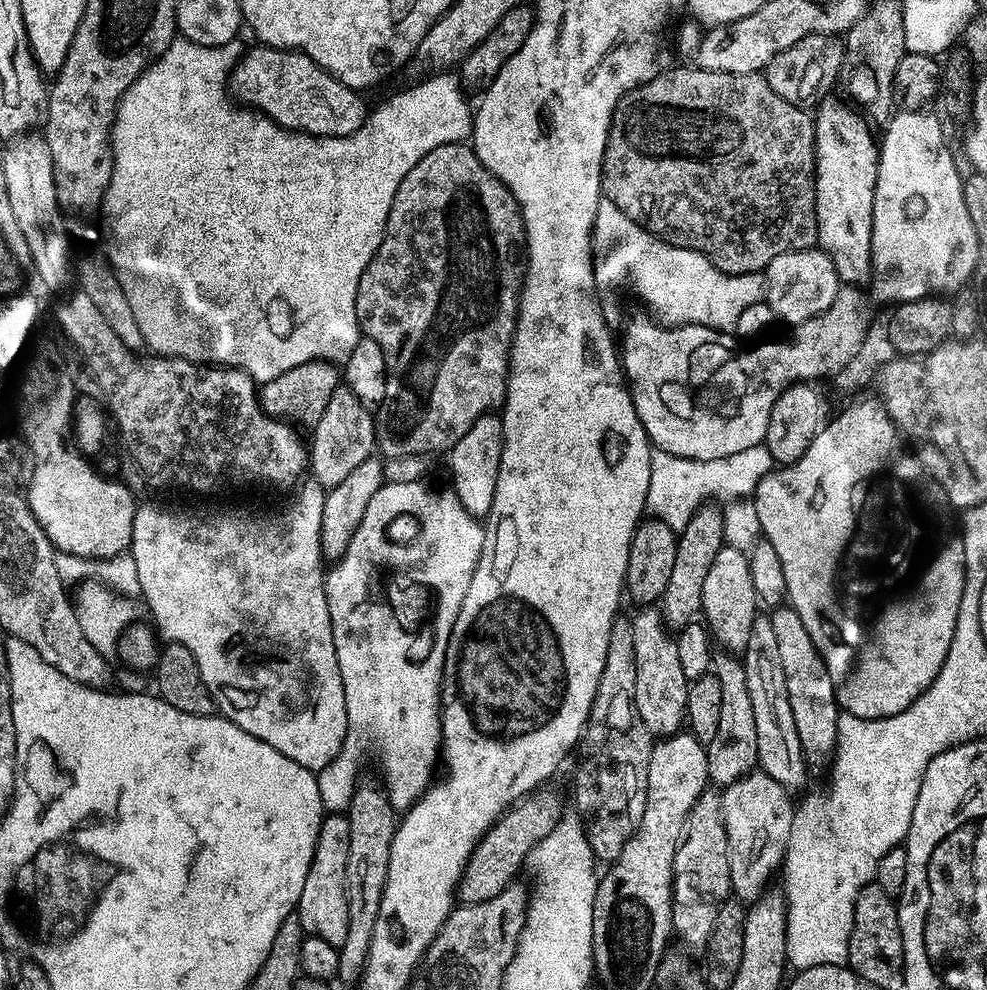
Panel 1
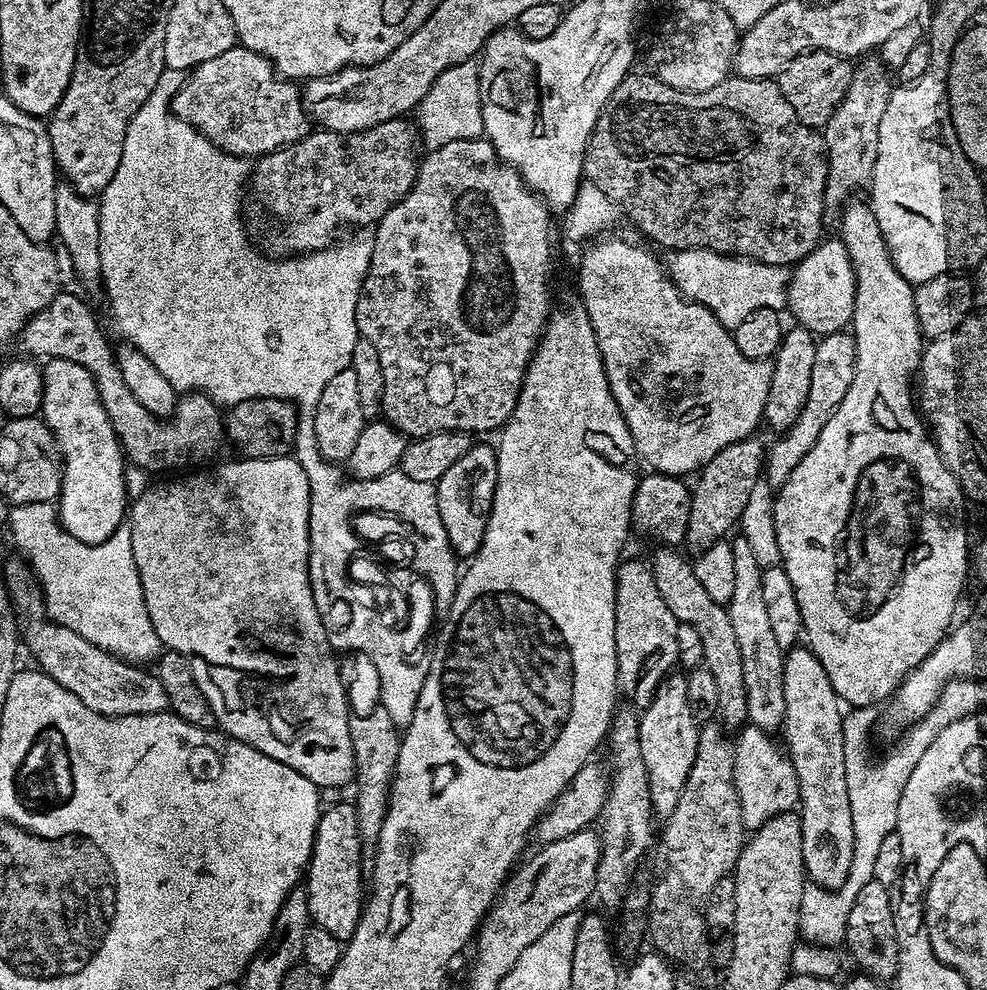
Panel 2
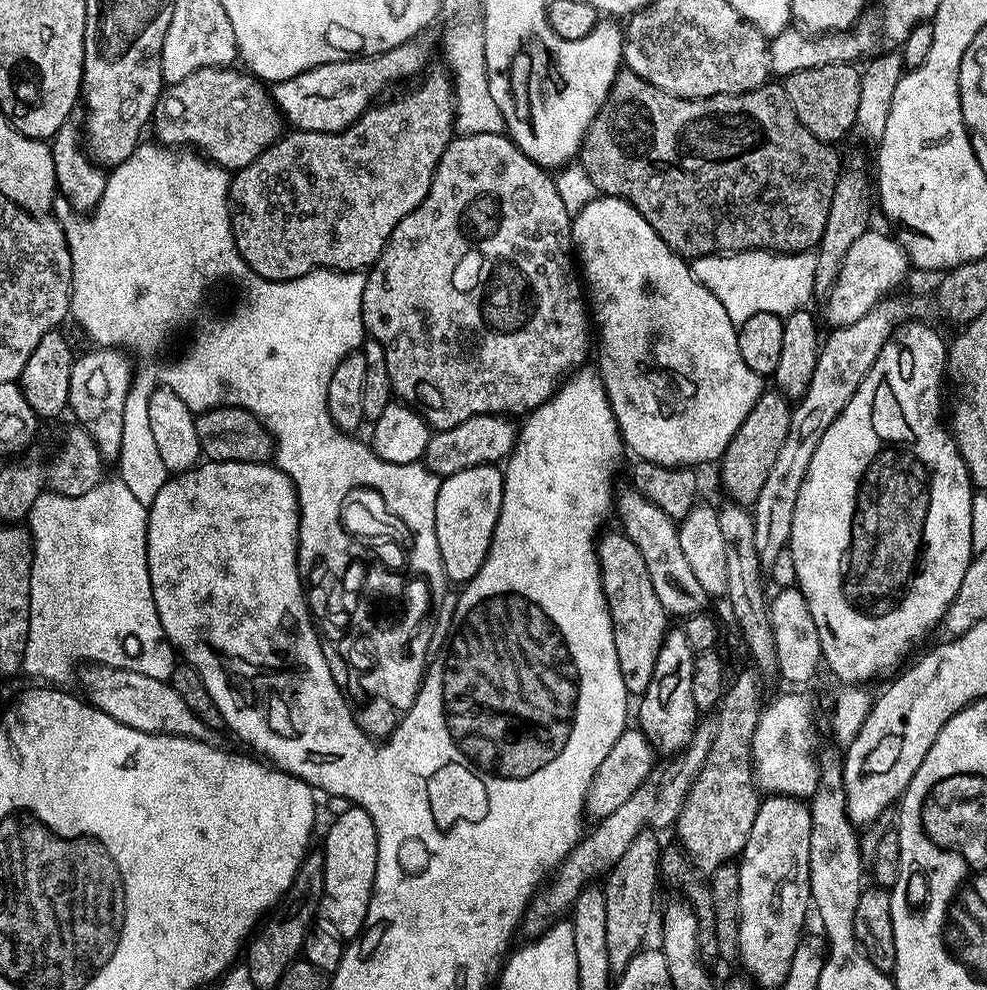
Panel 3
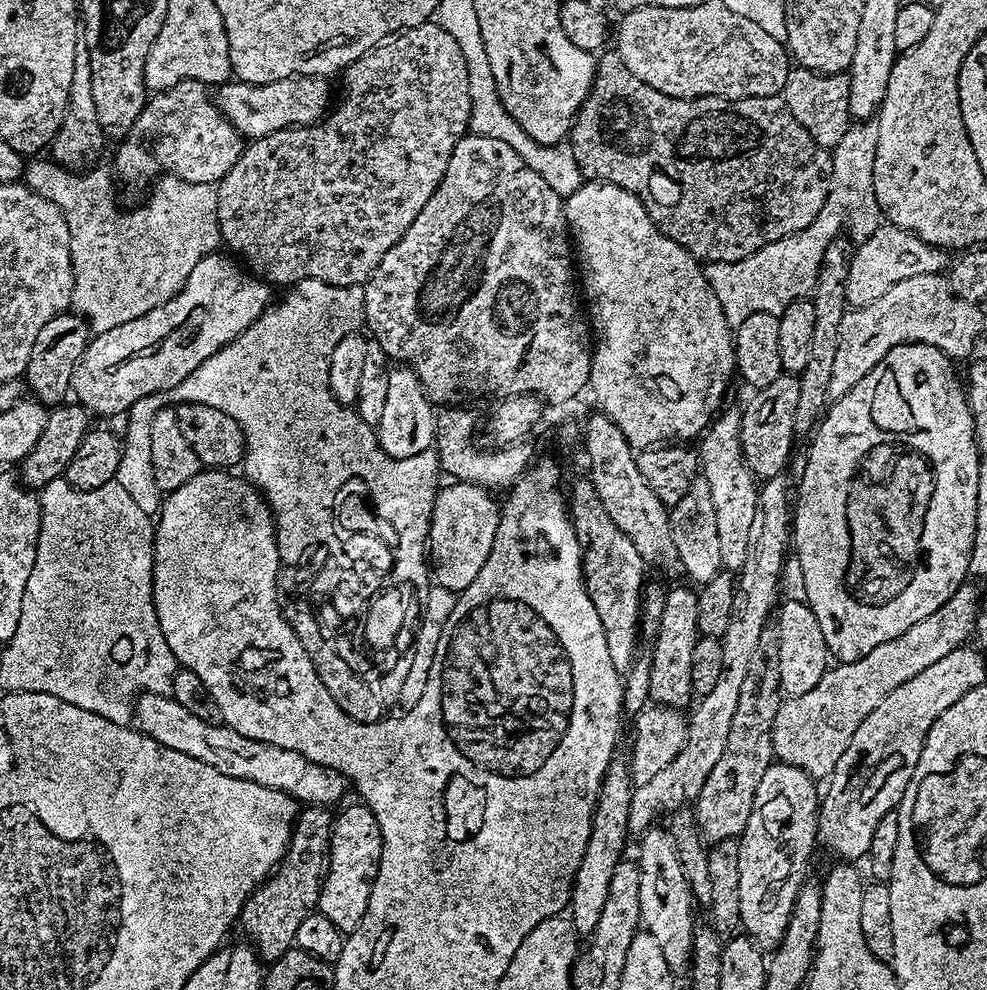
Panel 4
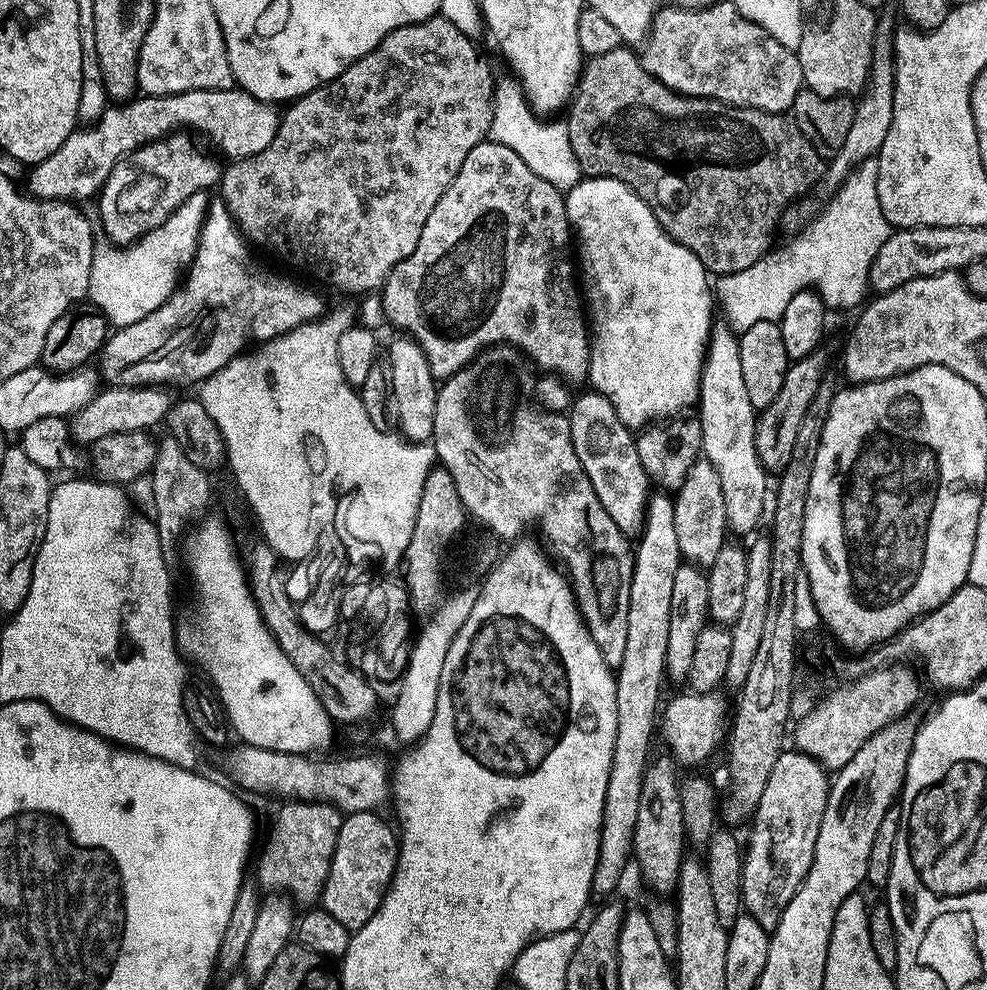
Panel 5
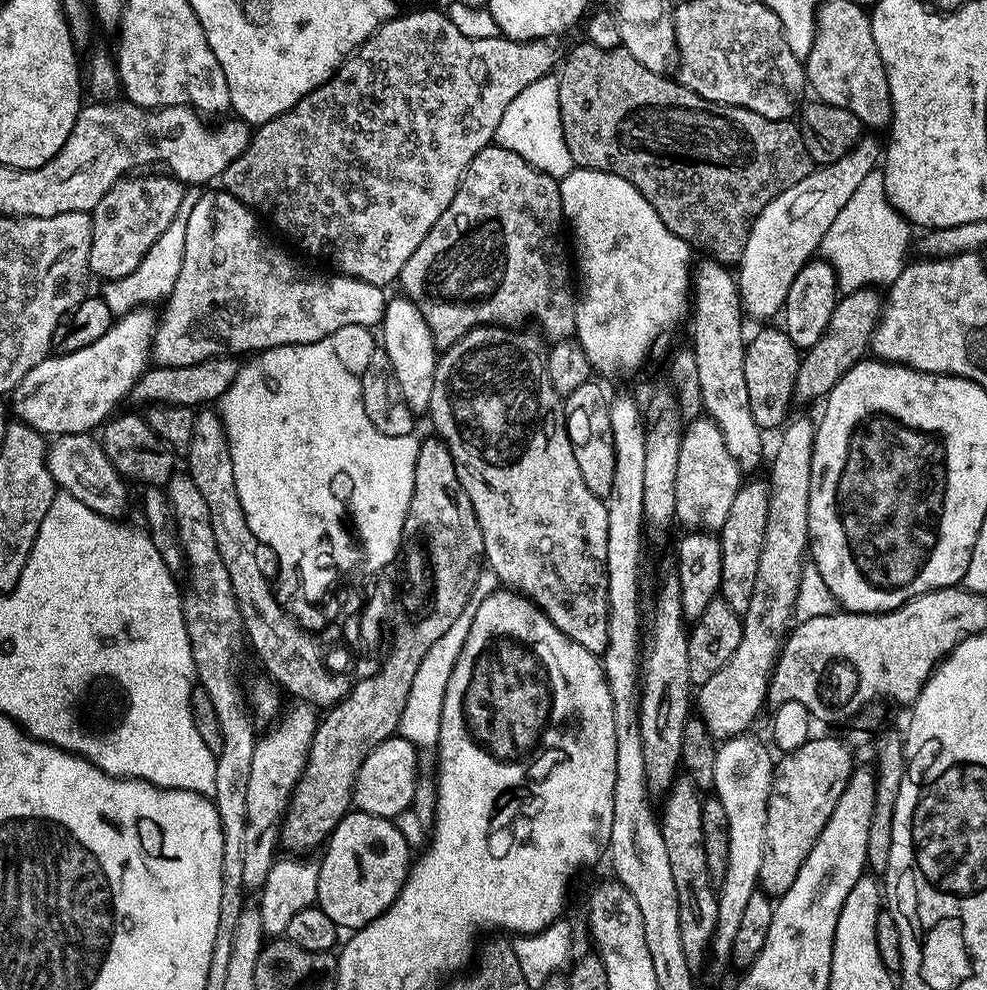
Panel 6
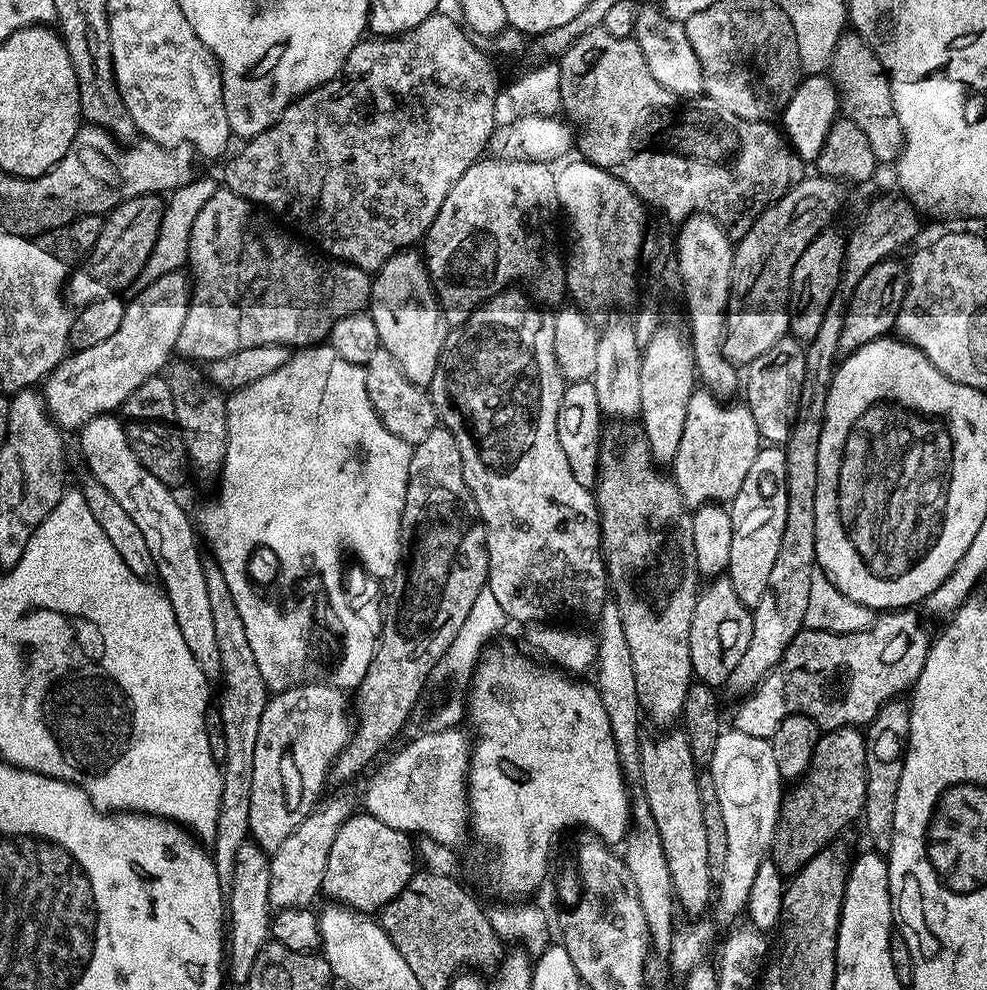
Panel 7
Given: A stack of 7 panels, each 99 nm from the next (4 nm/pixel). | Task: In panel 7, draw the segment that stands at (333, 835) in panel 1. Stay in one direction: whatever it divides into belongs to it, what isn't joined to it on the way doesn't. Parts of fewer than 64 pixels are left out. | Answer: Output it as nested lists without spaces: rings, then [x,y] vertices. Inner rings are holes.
[[[353,814],[338,830],[330,858],[326,858],[326,878],[322,889],[329,901],[355,908],[365,914],[384,908],[410,882],[414,865],[414,840],[407,832],[394,830],[386,822],[367,814]]]

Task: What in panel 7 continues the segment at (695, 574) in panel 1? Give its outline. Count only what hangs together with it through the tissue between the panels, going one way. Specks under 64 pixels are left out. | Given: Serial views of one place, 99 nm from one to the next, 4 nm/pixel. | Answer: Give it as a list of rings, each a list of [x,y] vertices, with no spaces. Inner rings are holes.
[[[889,258],[870,266],[862,274],[862,282],[846,298],[842,336],[838,338],[841,353],[847,354],[866,346],[866,342],[883,340],[896,327],[896,319],[902,310],[902,298],[908,289],[908,269],[896,258]]]

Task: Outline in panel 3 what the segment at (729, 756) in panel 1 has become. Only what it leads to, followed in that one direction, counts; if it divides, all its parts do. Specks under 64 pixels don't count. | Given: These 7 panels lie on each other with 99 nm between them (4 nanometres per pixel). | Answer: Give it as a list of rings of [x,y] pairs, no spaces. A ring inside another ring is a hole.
[[[627,490],[615,497],[614,516],[620,519],[619,531],[623,532],[634,546],[638,546],[638,554],[646,558],[646,570],[650,574],[650,582],[654,586],[654,594],[658,594],[658,602],[673,617],[687,618],[705,611],[710,597],[698,583],[694,570],[688,565],[686,554],[682,551],[682,542],[678,542],[680,533],[677,521],[671,520],[665,512],[658,510],[654,502],[635,490]]]

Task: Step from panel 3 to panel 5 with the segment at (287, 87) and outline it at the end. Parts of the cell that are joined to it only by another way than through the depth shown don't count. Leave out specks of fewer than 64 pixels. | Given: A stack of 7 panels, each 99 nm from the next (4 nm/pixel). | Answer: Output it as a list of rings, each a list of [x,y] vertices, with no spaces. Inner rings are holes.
[[[236,86],[218,90],[186,90],[169,96],[140,94],[127,102],[113,103],[96,121],[77,127],[70,133],[66,142],[62,142],[50,158],[29,171],[32,173],[28,176],[27,191],[38,200],[81,202],[87,196],[95,197],[110,178],[117,162],[137,148],[161,140],[177,130],[201,132],[212,139],[221,157],[229,156],[227,159],[232,162],[244,160],[270,146],[280,125],[281,113],[278,108],[276,112],[276,108],[275,103],[258,100]]]

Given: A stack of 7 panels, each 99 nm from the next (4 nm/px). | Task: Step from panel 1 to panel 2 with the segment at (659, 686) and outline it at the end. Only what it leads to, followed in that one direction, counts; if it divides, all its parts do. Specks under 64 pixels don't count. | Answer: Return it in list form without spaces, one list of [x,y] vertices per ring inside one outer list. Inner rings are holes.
[[[627,560],[616,569],[616,678],[623,695],[625,692],[633,700],[631,703],[643,710],[651,703],[660,683],[677,667],[680,621],[670,614],[670,606],[666,606],[666,598],[662,598],[654,582],[651,567],[645,561],[643,564],[640,560]]]

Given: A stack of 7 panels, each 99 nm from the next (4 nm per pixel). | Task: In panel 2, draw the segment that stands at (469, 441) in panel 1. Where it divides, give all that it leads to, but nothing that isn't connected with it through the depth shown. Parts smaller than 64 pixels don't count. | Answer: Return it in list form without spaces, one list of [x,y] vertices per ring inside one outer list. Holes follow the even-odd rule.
[[[473,443],[472,448],[458,460],[434,486],[438,498],[438,514],[453,552],[460,558],[471,558],[482,546],[498,482],[498,462],[493,445]]]

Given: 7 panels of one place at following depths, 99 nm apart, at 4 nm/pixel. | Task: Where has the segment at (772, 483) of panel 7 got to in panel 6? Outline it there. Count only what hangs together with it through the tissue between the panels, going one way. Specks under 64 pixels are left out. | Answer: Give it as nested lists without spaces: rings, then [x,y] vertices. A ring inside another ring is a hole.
[[[760,480],[753,484],[741,483],[738,494],[734,498],[734,506],[730,506],[730,518],[721,526],[718,533],[722,546],[722,582],[720,583],[719,599],[725,600],[730,610],[743,614],[746,606],[750,606],[750,594],[754,594],[754,578],[758,574],[758,558],[762,558],[762,542],[766,530],[766,520],[770,510],[770,498],[768,497],[769,485]]]

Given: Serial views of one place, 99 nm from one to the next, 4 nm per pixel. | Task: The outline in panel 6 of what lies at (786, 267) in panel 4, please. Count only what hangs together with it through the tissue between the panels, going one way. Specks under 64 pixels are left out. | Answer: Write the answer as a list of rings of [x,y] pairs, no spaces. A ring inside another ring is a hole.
[[[877,170],[866,174],[862,186],[854,190],[854,198],[850,198],[850,202],[838,210],[838,218],[834,218],[830,230],[826,230],[826,238],[822,238],[818,252],[835,270],[841,293],[880,284],[890,286],[906,267],[908,243],[911,245],[914,240],[912,232],[913,225],[889,202],[884,173]]]

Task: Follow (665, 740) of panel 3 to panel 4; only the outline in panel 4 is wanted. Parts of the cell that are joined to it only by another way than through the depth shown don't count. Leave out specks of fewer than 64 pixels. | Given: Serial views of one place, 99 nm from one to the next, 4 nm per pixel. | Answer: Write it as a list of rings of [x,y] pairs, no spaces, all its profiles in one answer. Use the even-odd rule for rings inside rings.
[[[669,587],[665,591],[662,622],[654,641],[654,652],[650,654],[652,666],[648,699],[653,705],[677,710],[687,709],[694,700],[690,665],[694,659],[694,646],[701,637],[698,630],[698,595],[691,587],[688,588]]]

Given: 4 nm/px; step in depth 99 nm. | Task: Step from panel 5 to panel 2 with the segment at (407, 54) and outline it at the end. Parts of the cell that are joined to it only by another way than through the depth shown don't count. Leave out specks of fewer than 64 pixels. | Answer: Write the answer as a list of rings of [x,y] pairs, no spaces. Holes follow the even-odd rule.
[[[411,119],[382,122],[364,132],[329,132],[313,130],[306,138],[270,152],[255,163],[250,176],[250,192],[256,195],[264,212],[276,223],[272,232],[272,248],[280,254],[323,252],[337,243],[336,235],[347,224],[350,228],[375,226],[391,210],[416,181],[422,159],[422,136]]]

